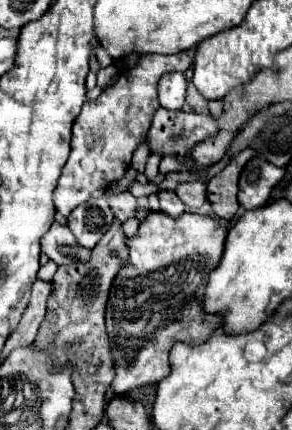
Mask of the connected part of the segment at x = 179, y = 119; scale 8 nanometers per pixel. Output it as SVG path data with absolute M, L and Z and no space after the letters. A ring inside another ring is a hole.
M158 108L148 130L148 148L152 154L174 156L182 166L192 166L190 152L196 144L218 132L218 122L212 116L182 114L166 108Z

